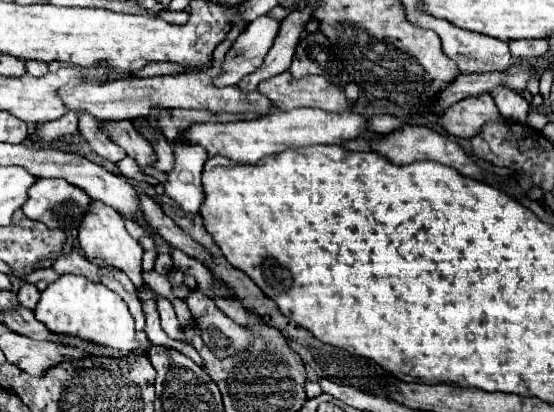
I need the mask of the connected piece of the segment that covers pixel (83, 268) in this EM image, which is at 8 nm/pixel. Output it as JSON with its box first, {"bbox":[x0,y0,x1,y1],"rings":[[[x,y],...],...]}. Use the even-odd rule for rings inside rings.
{"bbox":[52,247,100,281],"rings":[[[72,247],[72,251],[68,253],[68,255],[60,255],[56,261],[54,261],[54,265],[52,265],[52,269],[56,271],[56,273],[76,273],[76,275],[86,275],[88,279],[94,279],[94,281],[100,281],[98,279],[98,265],[96,263],[92,263],[92,261],[88,261],[86,257],[82,257],[82,253],[76,249],[76,247]]]}

